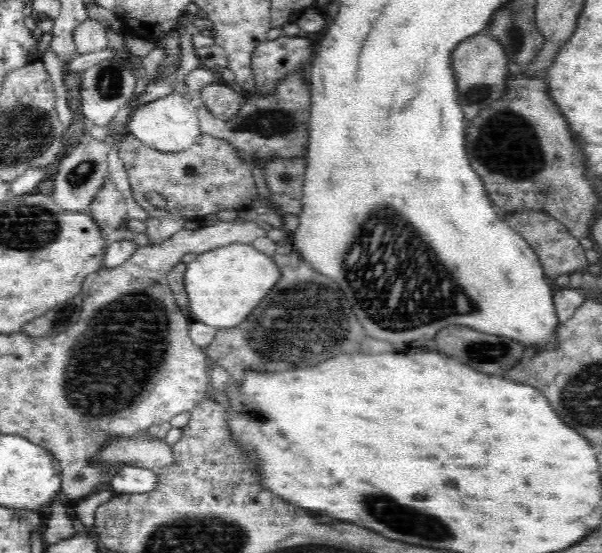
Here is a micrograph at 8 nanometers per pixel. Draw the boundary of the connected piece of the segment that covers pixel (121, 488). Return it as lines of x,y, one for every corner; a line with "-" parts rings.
125,465
114,474
107,486
115,493
136,494
152,490
156,483
155,470

